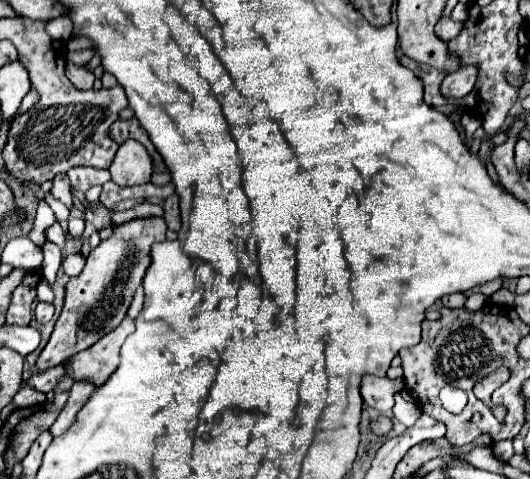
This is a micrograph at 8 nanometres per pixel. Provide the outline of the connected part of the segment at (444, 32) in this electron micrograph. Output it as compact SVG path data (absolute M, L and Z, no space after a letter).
M448 16L448 18L442 18L442 20L436 24L436 36L440 36L444 42L456 38L460 30L462 30L462 22L452 20L450 16Z

